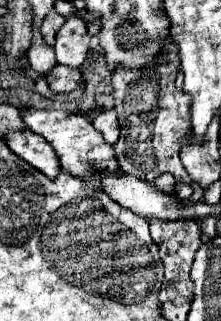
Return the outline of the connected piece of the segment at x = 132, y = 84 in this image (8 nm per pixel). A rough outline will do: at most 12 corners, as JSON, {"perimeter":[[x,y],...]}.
{"perimeter":[[177,42],[113,70],[125,174],[191,182],[179,152],[191,96]]}

